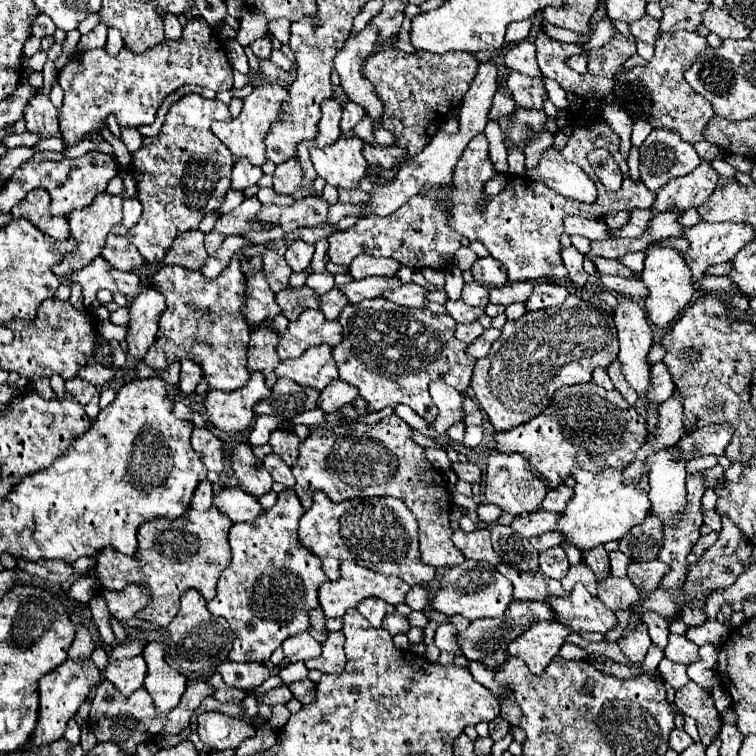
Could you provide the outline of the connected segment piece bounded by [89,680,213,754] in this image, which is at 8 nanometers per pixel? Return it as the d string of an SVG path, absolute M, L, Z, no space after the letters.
M101 680L95 692L95 698L91 702L91 714L89 714L89 726L95 732L99 742L113 742L117 746L121 746L123 752L133 754L135 746L139 742L149 742L151 738L159 736L159 734L179 734L181 730L185 730L189 726L189 720L195 712L195 708L199 708L201 700L211 696L213 690L205 684L205 682L195 682L189 684L179 706L169 712L169 714L157 714L153 700L149 698L145 688L139 688L135 694L131 696L123 696L121 692L115 690L115 686L109 680Z

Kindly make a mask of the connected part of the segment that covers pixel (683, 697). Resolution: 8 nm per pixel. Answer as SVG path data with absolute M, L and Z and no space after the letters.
M695 682L679 688L675 694L675 704L685 716L691 716L697 722L697 730L701 736L701 744L707 748L717 738L721 728L721 714L713 706L711 692L703 690Z

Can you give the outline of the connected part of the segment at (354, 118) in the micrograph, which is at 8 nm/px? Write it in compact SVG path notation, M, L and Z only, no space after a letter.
M343 102L343 118L341 118L341 130L349 132L355 128L355 124L365 116L365 108L355 102Z

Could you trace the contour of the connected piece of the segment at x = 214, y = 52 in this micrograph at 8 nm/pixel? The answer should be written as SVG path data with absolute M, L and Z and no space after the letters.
M195 18L183 28L183 38L179 42L165 40L143 54L133 54L127 48L121 48L117 56L109 56L105 48L75 54L61 70L59 84L65 92L59 128L65 142L75 144L105 126L111 114L117 118L119 126L137 128L151 124L165 96L185 84L197 84L215 92L231 90L233 68L217 34L203 18Z

